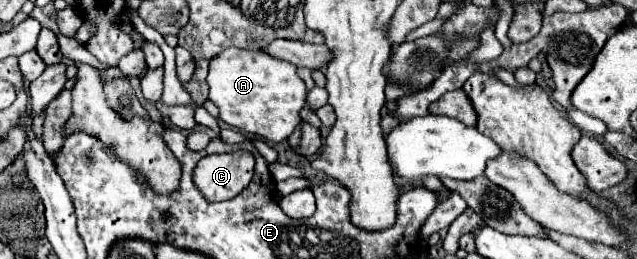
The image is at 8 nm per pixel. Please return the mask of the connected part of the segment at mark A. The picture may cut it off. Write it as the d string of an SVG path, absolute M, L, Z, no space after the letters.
M228 47L210 61L208 99L220 109L220 119L244 133L258 135L268 143L284 141L300 125L300 109L306 101L306 85L288 61L272 59L264 51Z

